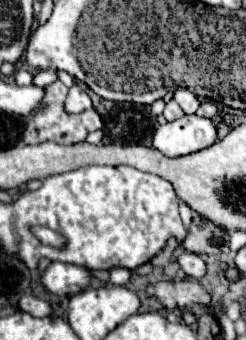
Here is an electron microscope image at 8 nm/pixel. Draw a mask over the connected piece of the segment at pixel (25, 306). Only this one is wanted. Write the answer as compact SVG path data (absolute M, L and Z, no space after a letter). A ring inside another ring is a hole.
M22 296L20 298L20 310L28 312L32 316L44 318L44 316L52 314L52 304L42 300L42 298L36 298L36 296Z

